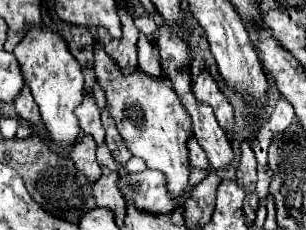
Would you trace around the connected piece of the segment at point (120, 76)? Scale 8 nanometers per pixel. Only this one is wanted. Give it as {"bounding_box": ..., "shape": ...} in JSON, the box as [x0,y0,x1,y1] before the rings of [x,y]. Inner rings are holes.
{"bounding_box":[94,42,192,196],"shape":[[[94,42],[94,70],[100,86],[106,90],[106,102],[110,106],[110,114],[116,120],[116,128],[120,136],[126,140],[132,156],[146,160],[148,168],[156,168],[166,174],[168,188],[172,196],[178,196],[182,188],[188,184],[188,150],[186,140],[192,134],[190,116],[182,108],[178,96],[168,86],[164,78],[156,78],[144,74],[142,70],[124,74],[118,64],[106,56],[100,42]]]}

